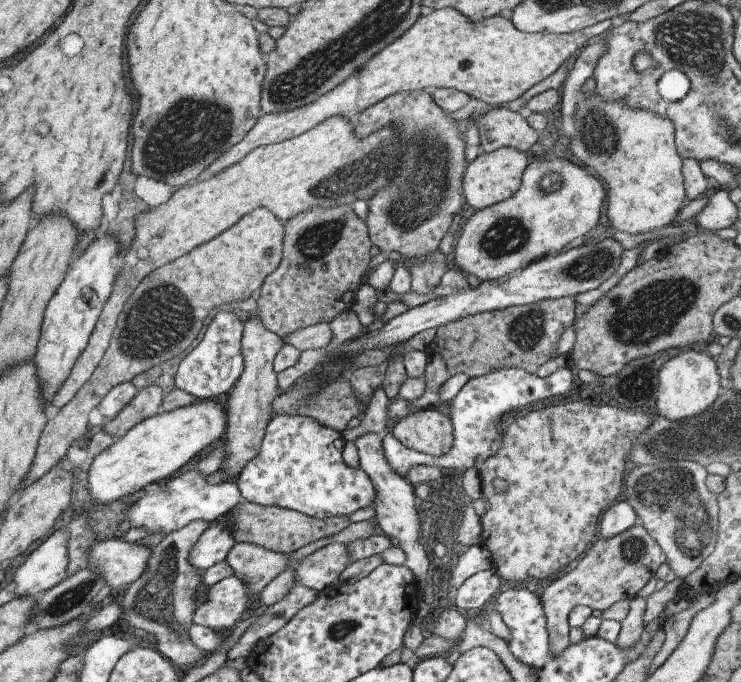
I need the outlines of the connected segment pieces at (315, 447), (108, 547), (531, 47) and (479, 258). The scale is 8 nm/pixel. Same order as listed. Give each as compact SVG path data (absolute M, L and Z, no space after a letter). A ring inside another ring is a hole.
M280 415L272 419L266 427L260 452L246 468L240 472L237 480L242 500L262 506L279 506L301 512L309 517L328 519L338 516L349 516L360 508L374 506L376 488L362 467L350 468L342 459L342 448L345 445L342 432L322 426L318 420L306 415Z
M120 536L99 541L88 550L88 568L104 576L106 586L118 589L134 584L146 570L154 547L126 542Z
M454 8L435 9L431 14L420 16L400 38L312 104L288 112L262 113L252 130L236 146L218 156L200 178L214 176L230 168L256 147L296 138L333 116L350 119L355 114L362 115L367 108L399 92L453 88L488 104L508 104L534 84L554 74L570 56L585 48L591 38L602 34L608 26L610 24L600 21L571 33L529 33L520 32L514 28L512 21L500 15L470 22Z
M568 158L550 162L535 159L524 170L518 192L468 218L454 248L454 264L480 282L496 281L522 270L536 260L559 253L575 238L582 239L600 222L604 200L602 181L586 168Z

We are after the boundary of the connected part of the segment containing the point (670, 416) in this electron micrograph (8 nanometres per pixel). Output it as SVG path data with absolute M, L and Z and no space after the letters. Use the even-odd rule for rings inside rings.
M682 349L659 372L656 414L670 422L684 422L700 415L712 406L720 394L720 379L716 358L712 359L698 349Z

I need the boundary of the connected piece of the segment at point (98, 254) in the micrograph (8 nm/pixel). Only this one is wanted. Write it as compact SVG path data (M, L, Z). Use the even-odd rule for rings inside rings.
M108 234L97 238L71 262L66 276L46 307L41 335L37 344L34 364L38 370L38 380L42 394L48 405L52 405L54 394L60 390L64 380L70 376L76 360L88 346L94 327L100 318L102 308L114 288L119 271L120 242Z

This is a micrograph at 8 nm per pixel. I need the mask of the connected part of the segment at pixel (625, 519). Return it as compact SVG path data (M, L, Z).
M622 497L602 515L599 522L601 538L618 536L618 534L626 532L638 522L638 516L636 516L634 508L625 500L626 498Z

